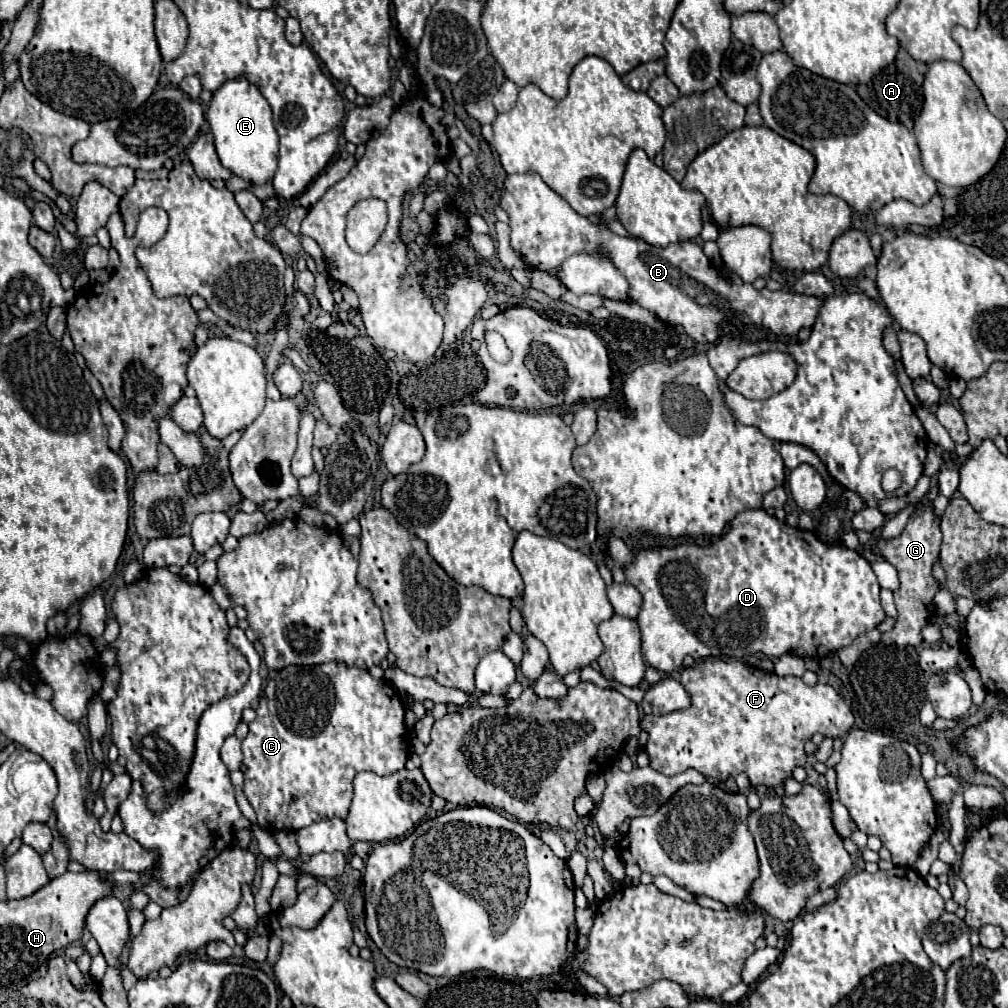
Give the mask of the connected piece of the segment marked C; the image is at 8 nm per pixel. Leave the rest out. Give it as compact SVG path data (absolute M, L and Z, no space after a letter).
M325 662L279 670L265 684L263 698L257 706L257 718L251 722L249 736L243 740L243 764L247 768L243 790L257 814L259 826L267 832L297 832L333 816L347 818L357 772L369 770L387 776L405 768L405 756L409 756L411 742L403 714L405 706L395 688L383 678L373 678L365 668L351 668L343 662Z

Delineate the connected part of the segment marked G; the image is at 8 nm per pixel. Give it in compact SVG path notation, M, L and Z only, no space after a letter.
M921 502L919 508L911 514L905 530L897 538L877 538L871 544L871 550L879 556L883 556L889 564L893 564L899 572L899 588L893 592L895 606L897 606L897 620L895 626L889 632L883 632L881 640L885 644L897 644L897 646L921 646L921 630L933 620L935 616L935 604L933 596L939 592L939 582L933 576L933 564L939 562L939 546L941 546L941 528L939 518L933 512L931 502Z

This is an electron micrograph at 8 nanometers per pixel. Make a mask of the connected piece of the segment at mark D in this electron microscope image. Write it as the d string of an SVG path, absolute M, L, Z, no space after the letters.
M745 510L743 514L737 514L737 518L731 522L731 530L723 534L721 540L711 542L707 546L699 544L679 544L675 548L659 548L659 550L643 550L635 552L637 560L625 570L627 572L627 582L633 584L637 590L641 588L643 594L643 604L639 613L639 628L641 628L641 652L645 658L647 666L653 666L655 670L663 674L673 674L675 670L681 668L683 658L689 654L693 658L709 658L709 656L731 656L731 658L745 658L749 654L763 654L767 658L777 658L781 654L793 652L801 658L813 656L813 658L823 658L829 652L835 652L843 646L849 646L859 634L875 628L883 618L883 610L879 604L879 582L875 572L871 570L869 562L859 556L855 550L847 550L841 544L825 544L823 540L817 540L813 532L797 530L787 526L785 522L777 520L775 516L769 516L765 510Z

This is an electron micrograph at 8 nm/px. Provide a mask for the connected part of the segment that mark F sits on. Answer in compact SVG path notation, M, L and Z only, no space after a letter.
M703 660L691 668L683 668L681 684L691 696L689 708L665 716L645 716L641 720L641 728L649 732L649 742L645 746L649 764L665 776L695 768L703 776L727 780L727 776L747 772L753 786L767 784L777 788L783 786L795 766L805 766L807 756L803 746L815 732L841 738L853 726L853 714L833 686L823 682L807 686L797 676L777 676L775 672L765 672L739 660Z

